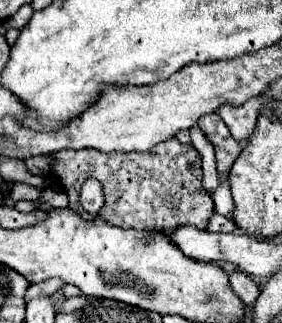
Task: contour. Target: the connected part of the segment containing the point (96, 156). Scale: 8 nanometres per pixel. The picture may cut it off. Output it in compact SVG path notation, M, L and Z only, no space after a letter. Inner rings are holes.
M168 138L148 152L134 154L106 154L98 150L58 150L52 156L50 174L64 186L68 194L68 206L76 210L84 220L96 216L82 210L78 202L80 186L86 178L96 178L104 186L104 208L98 212L106 222L124 228L156 228L162 232L174 232L180 226L196 226L206 230L214 212L212 196L202 186L202 160L192 144L182 144L176 138Z

